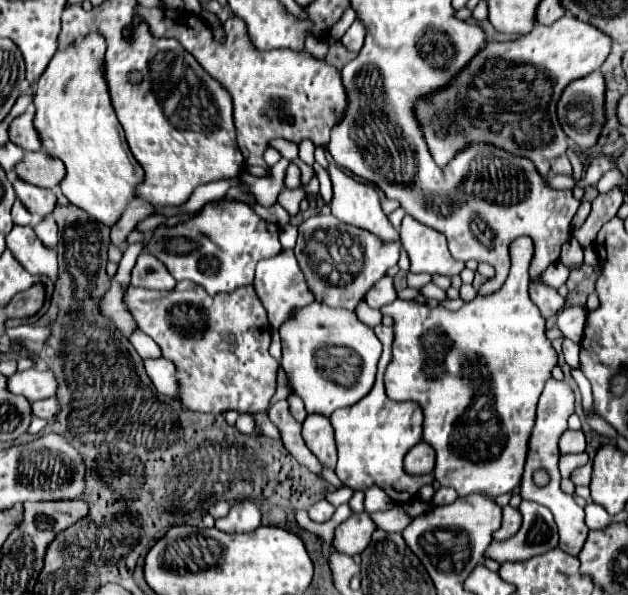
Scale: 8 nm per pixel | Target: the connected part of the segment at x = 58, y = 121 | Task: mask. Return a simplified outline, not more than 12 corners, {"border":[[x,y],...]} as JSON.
{"border":[[103,36],[59,48],[35,128],[63,194],[113,226],[145,172],[111,106]]}

